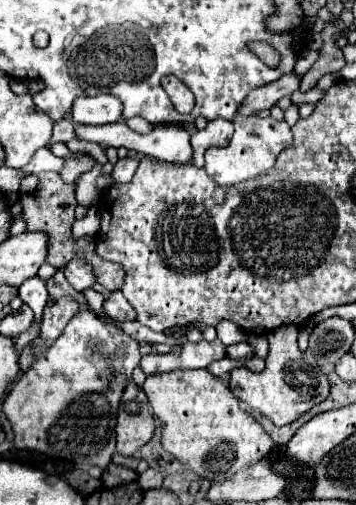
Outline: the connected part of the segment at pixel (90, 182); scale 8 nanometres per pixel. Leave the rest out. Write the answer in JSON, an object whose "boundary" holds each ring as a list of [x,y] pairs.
{"boundary":[[[96,163],[92,171],[80,175],[78,181],[76,181],[76,185],[78,185],[78,203],[84,205],[84,207],[92,207],[94,197],[100,193],[100,191],[96,189],[96,177],[100,175],[100,169],[102,169],[102,165]]]}

